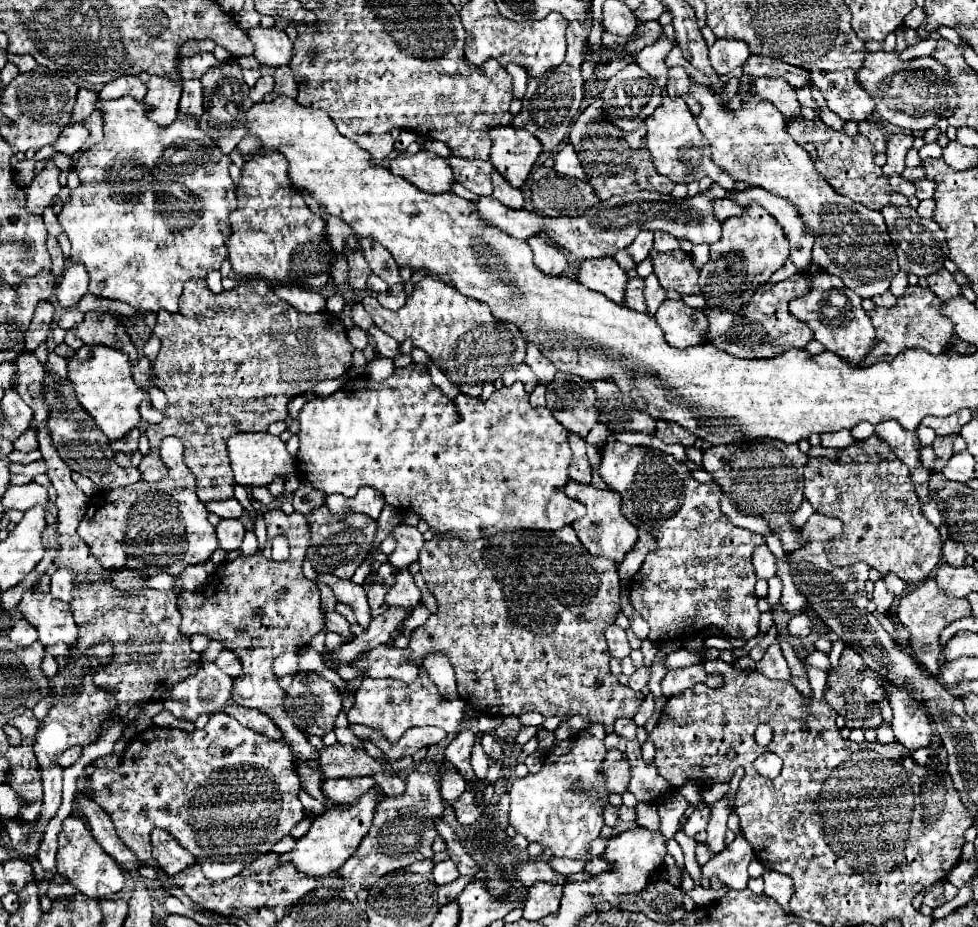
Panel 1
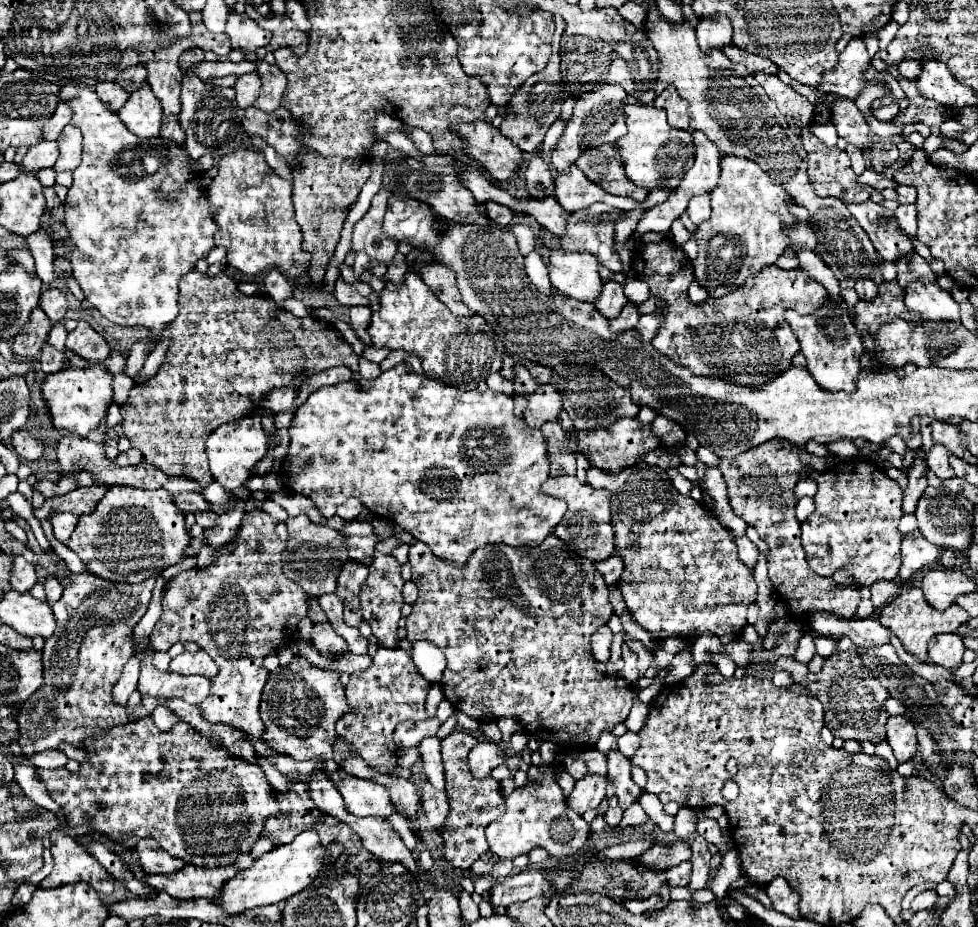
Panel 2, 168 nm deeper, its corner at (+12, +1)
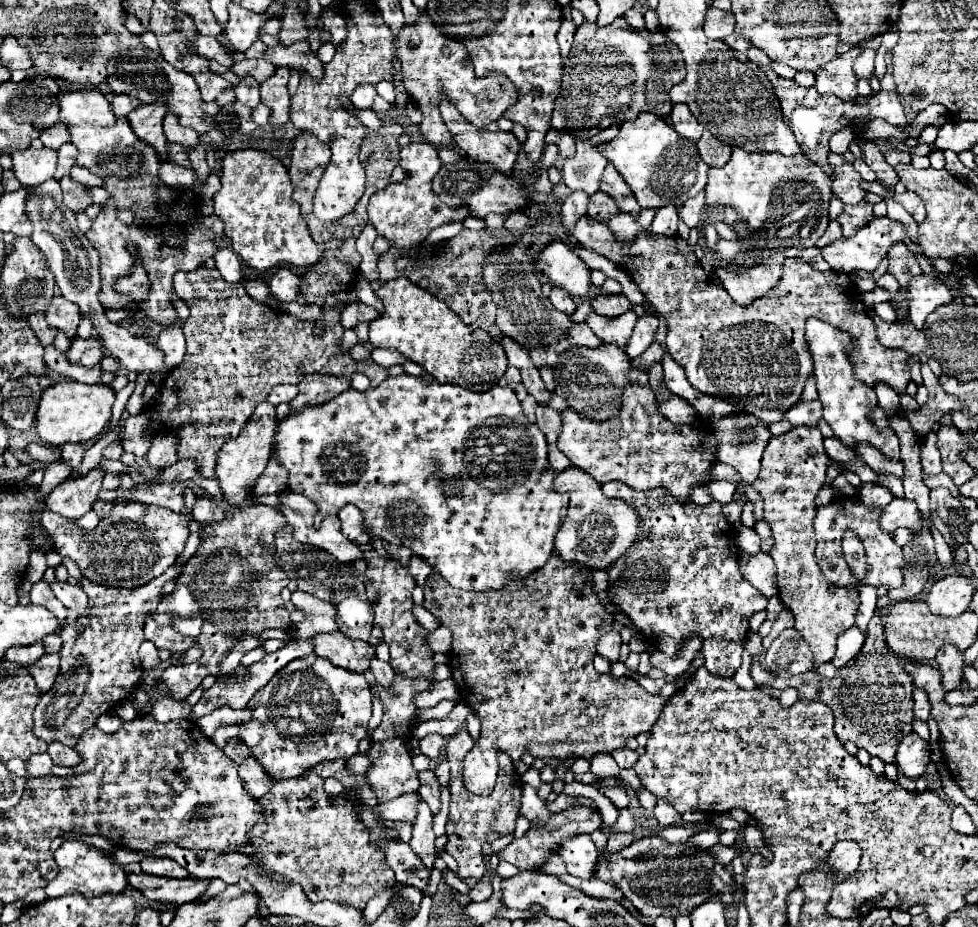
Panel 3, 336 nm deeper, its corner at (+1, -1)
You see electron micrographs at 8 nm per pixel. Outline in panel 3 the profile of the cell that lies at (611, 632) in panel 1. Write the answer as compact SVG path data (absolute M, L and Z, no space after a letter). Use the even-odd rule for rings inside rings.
M611 630L605 636L601 636L599 644L597 644L597 652L607 658L609 662L617 662L619 660L619 646L621 646L621 636L619 632Z

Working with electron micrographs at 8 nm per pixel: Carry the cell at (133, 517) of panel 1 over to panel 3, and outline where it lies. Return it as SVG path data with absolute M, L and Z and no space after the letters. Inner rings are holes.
M127 500L117 502L109 518L101 520L91 532L77 528L73 520L51 510L41 514L41 524L53 538L55 550L61 556L69 556L79 566L81 574L89 576L95 584L109 584L115 588L135 588L163 574L183 552L191 520L193 516L177 514L169 508Z

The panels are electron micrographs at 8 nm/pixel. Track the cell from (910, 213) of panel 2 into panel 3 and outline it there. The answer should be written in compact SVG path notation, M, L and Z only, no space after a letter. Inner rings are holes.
M887 216L883 218L875 218L873 222L869 222L865 228L861 228L855 236L845 238L845 240L835 240L829 246L821 248L821 256L827 260L827 264L831 266L831 270L835 272L853 272L853 270L875 270L881 262L881 258L887 254L887 250L901 242L907 236L907 226L899 220L891 220Z

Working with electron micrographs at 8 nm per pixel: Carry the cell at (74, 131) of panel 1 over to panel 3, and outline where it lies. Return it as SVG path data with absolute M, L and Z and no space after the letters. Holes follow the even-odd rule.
M25 150L15 152L13 156L13 172L23 186L39 186L53 178L57 166L57 150Z

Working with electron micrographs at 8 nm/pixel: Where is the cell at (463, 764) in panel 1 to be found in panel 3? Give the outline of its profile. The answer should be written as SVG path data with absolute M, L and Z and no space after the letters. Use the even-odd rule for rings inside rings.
M463 728L459 730L447 744L447 760L451 766L451 778L449 778L449 790L451 792L451 808L449 808L449 820L447 820L447 852L457 862L455 876L461 880L483 880L485 874L485 856L481 846L485 842L493 842L501 836L507 836L515 830L515 822L519 816L521 806L521 776L513 772L511 758L505 752L499 752L499 776L495 790L489 796L473 796L463 786L463 758L473 748L473 738Z

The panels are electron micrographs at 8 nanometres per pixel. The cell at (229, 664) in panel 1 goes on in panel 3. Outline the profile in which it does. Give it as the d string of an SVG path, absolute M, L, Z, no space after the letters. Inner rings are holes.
M201 662L177 664L177 666L169 666L163 672L163 680L165 680L169 692L175 696L175 700L183 700L201 684L201 680L207 674L209 674L209 670Z

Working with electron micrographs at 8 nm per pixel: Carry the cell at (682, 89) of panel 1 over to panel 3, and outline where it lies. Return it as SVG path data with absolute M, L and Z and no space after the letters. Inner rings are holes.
M683 102L673 104L669 120L671 120L673 128L677 130L677 134L681 134L683 138L689 138L689 140L697 142L701 138L701 134L703 134L703 124L695 118L695 114Z

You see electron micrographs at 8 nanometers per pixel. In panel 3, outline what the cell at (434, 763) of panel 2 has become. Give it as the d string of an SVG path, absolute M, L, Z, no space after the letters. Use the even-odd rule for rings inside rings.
M429 734L429 736L425 736L425 738L419 742L419 746L421 746L421 752L423 752L425 756L429 756L431 760L439 760L441 750L443 750L443 746L445 746L445 738L439 736L439 734Z

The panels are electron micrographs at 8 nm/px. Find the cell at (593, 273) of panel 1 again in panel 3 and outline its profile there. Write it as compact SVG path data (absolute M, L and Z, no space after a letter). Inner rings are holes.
M553 240L537 258L535 270L543 272L551 284L567 290L571 296L587 296L591 290L591 270L561 240Z

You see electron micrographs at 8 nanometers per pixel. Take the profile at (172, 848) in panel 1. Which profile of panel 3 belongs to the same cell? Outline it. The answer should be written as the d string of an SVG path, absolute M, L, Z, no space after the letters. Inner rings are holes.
M145 856L141 860L141 868L143 868L145 874L153 874L153 876L167 876L167 878L185 878L185 876L189 876L189 872L171 858Z

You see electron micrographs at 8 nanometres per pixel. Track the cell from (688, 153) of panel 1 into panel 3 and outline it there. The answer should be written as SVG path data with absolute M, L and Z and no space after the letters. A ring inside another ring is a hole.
M641 112L635 120L625 120L619 136L603 144L603 152L631 186L637 202L647 208L683 204L687 198L697 196L707 184L709 166L697 156L695 142L679 136L663 116L651 112Z

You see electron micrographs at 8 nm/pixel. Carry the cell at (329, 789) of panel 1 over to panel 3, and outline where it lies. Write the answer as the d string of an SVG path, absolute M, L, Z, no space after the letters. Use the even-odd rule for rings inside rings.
M403 794L393 800L379 802L375 806L375 812L389 822L395 822L395 820L413 822L413 816L417 814L417 800L419 800L419 794Z

